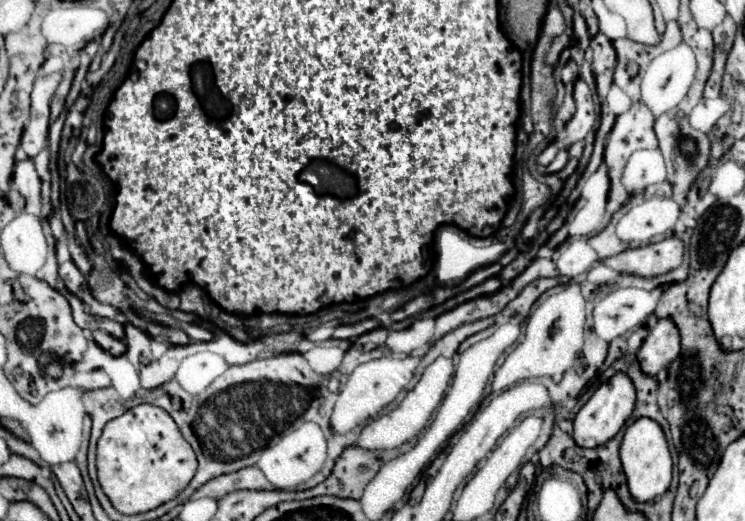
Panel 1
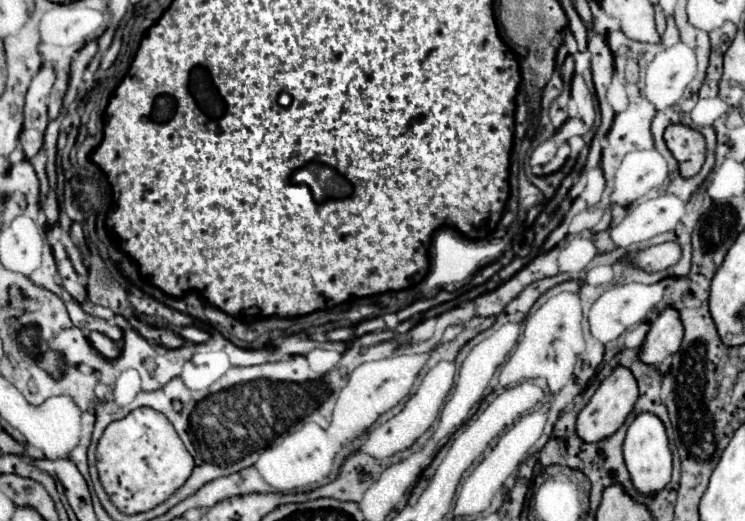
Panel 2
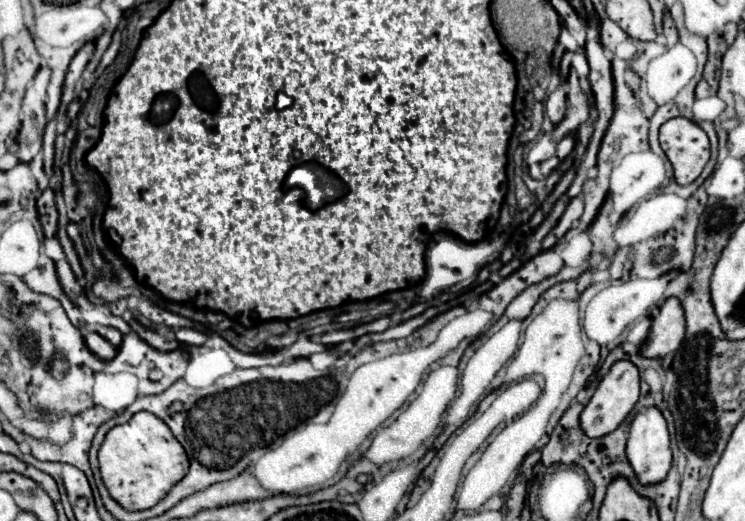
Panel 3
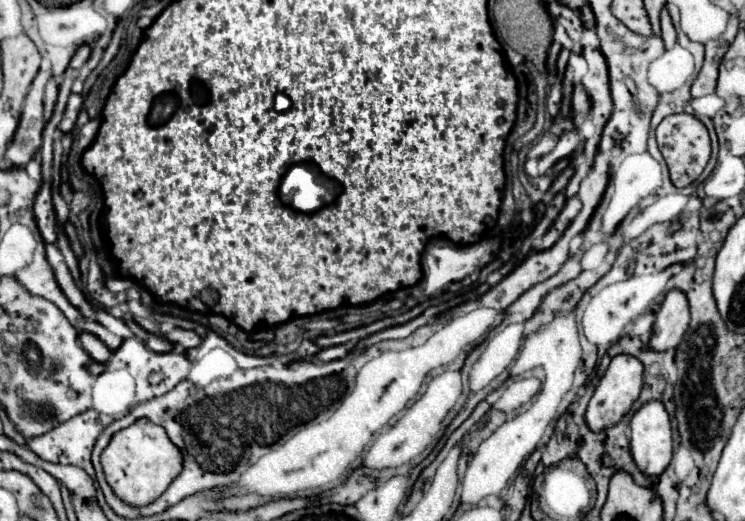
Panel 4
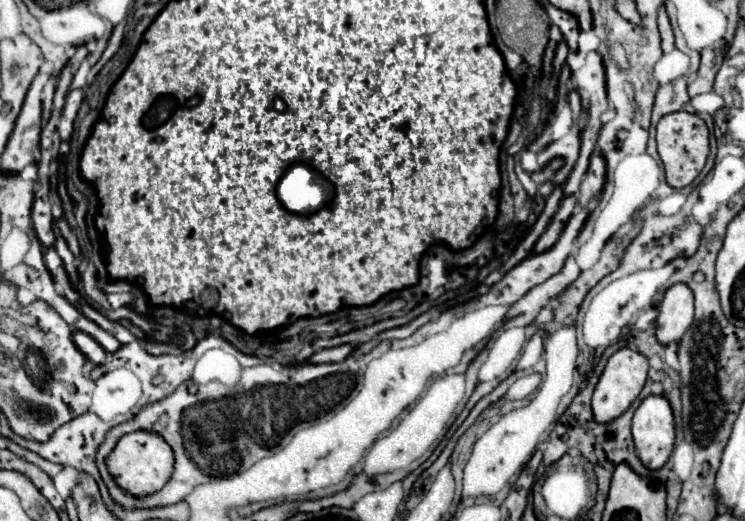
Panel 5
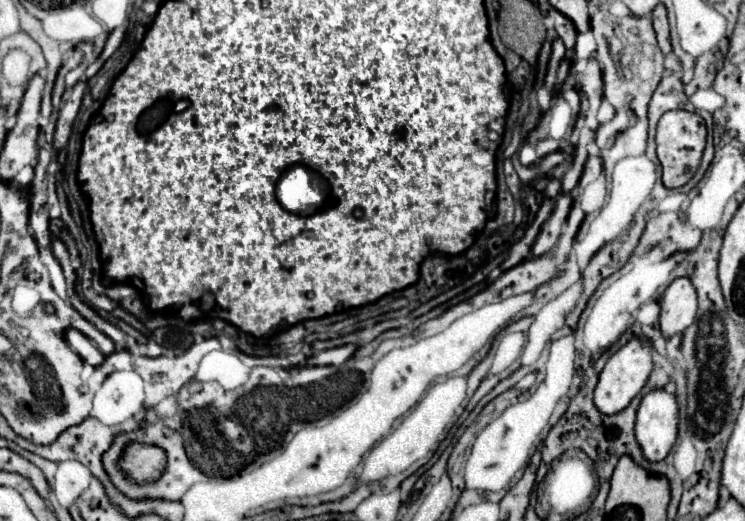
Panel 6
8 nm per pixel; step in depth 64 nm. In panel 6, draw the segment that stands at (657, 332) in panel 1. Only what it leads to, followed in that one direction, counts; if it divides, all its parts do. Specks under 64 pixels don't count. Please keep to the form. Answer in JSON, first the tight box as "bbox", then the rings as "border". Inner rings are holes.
{"bbox":[660,278,696,338],"border":[[[676,278],[660,302],[660,330],[670,338],[682,334],[696,320],[696,290],[690,280]]]}

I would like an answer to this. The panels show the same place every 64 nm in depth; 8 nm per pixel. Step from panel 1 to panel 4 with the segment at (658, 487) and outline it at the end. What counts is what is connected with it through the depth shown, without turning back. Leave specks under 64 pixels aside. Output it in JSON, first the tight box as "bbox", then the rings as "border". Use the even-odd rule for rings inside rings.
{"bbox":[630,402,672,476],"border":[[[662,402],[644,404],[630,422],[630,454],[646,476],[660,476],[672,458],[672,428]]]}

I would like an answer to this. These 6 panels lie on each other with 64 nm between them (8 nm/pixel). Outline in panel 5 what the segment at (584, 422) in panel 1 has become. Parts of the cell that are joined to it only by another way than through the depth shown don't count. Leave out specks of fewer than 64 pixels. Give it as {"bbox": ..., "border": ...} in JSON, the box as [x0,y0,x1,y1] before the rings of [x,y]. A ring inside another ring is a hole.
{"bbox":[592,348,648,424],"border":[[[622,348],[616,354],[612,354],[600,376],[598,386],[594,390],[594,396],[592,396],[594,422],[606,424],[606,422],[618,418],[620,414],[624,414],[630,408],[630,404],[636,400],[640,390],[644,388],[646,376],[648,376],[648,360],[644,360],[644,356],[640,356],[638,352],[632,352],[630,348]]]}

